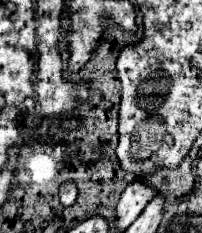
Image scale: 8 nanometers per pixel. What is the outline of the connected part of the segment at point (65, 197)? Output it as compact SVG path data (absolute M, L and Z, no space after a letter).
M64 182L64 184L60 186L60 202L62 202L64 206L72 206L72 204L76 202L76 198L78 198L78 188L76 188L76 184L74 184L74 182Z

